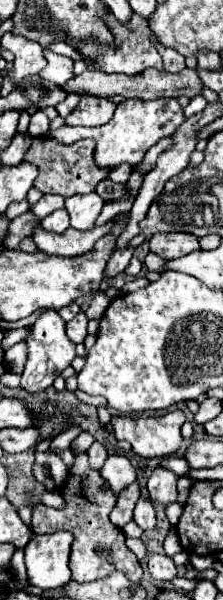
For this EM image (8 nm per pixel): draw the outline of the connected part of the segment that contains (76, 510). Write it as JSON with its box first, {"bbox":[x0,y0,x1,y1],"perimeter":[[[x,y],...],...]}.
{"bbox":[31,453,141,583],"perimeter":[[[75,453],[75,461],[69,467],[67,481],[59,487],[61,497],[65,499],[63,509],[51,509],[41,503],[33,505],[33,521],[31,529],[37,531],[69,531],[73,533],[73,545],[71,545],[71,573],[73,581],[77,583],[89,583],[101,577],[107,577],[113,571],[123,571],[133,583],[141,581],[141,565],[137,557],[127,549],[125,535],[121,529],[117,529],[109,521],[109,513],[117,503],[117,495],[113,495],[111,489],[103,491],[105,481],[101,479],[101,473],[89,467],[87,453]]]}

